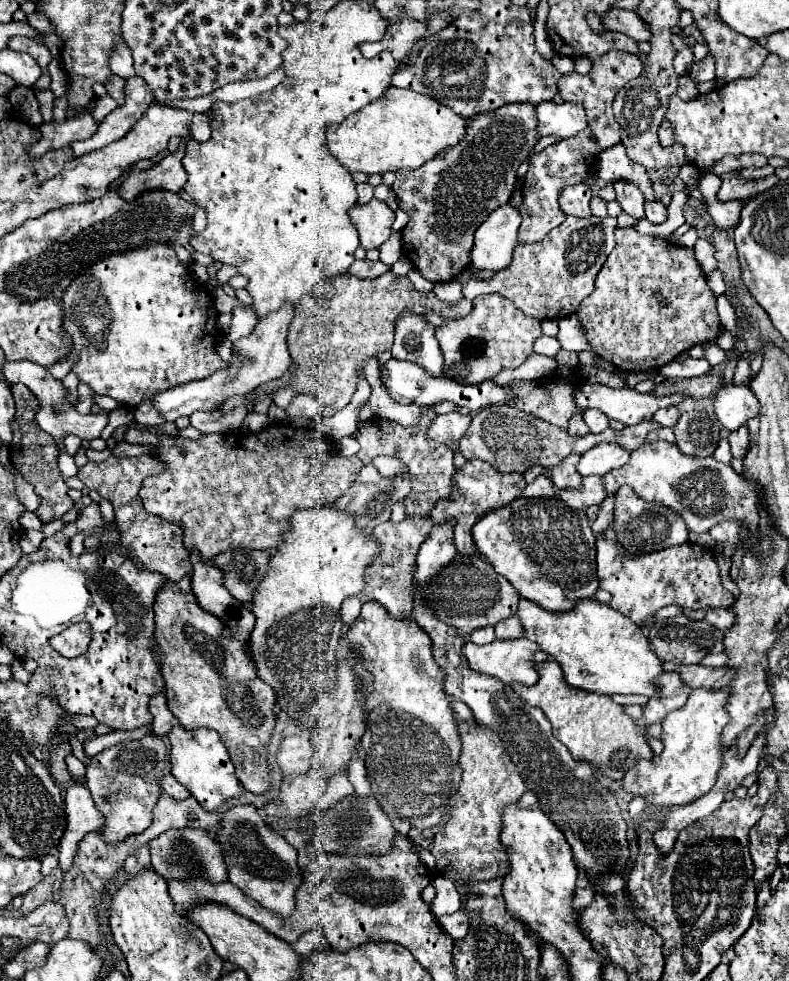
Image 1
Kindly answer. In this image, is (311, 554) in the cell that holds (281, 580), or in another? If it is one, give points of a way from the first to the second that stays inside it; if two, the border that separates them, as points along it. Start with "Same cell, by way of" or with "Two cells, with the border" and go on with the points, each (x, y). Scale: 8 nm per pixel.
Same cell, by way of (292, 561)

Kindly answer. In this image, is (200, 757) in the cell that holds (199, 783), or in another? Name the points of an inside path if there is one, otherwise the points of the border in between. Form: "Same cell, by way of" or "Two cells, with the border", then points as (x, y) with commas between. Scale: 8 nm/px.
Same cell, by way of (203, 770)

